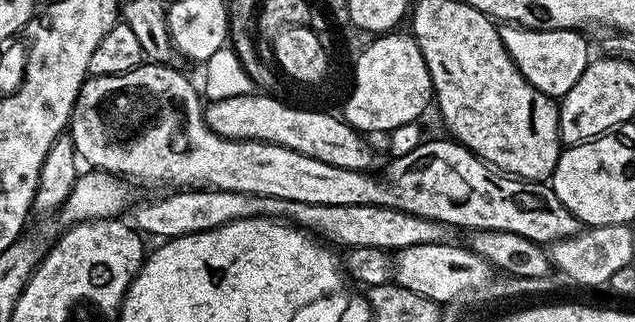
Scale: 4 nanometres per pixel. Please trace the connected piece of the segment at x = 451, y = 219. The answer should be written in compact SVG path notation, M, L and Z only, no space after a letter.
M145 64L118 76L89 76L84 79L70 123L72 147L76 149L81 163L89 162L87 165L91 169L116 174L132 184L141 182L144 186L168 186L164 188L229 190L263 198L294 200L302 204L389 206L435 222L445 222L453 228L461 226L467 232L514 232L518 236L526 236L526 240L541 244L569 238L582 229L574 212L570 212L570 208L558 200L547 181L531 182L525 178L513 178L511 174L502 173L459 142L447 137L414 147L409 154L394 159L379 176L372 172L354 172L350 168L334 168L334 164L314 160L314 156L302 156L302 152L294 152L273 142L223 138L206 124L205 103L197 87L195 90L191 80L179 74L173 66Z

